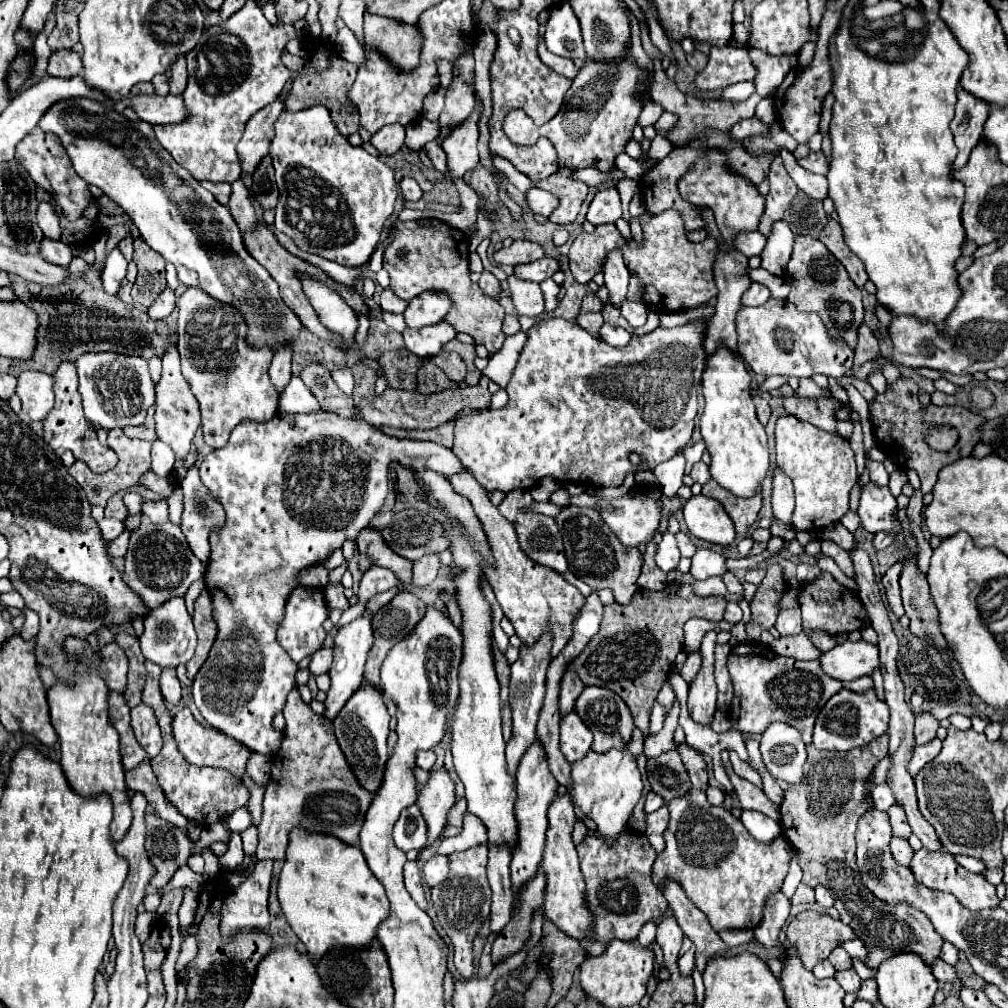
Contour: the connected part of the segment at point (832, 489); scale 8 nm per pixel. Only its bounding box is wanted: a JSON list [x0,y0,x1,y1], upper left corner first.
[775,416,857,530]

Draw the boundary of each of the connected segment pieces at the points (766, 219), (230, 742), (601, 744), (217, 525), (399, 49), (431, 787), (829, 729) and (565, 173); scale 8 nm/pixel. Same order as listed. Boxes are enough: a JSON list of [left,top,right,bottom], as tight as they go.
[[757,156,799,236],[173,708,249,778],[575,686,635,752],[181,464,225,564],[365,14,423,70],[417,768,455,846],[813,688,889,750],[531,166,589,226]]

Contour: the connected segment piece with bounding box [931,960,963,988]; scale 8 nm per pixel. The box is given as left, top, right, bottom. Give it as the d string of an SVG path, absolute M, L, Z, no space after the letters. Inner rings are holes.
M937 960L931 968L933 968L933 974L935 974L935 978L937 978L939 982L949 982L949 984L953 984L953 986L957 986L957 988L963 988L963 982L961 982L961 978L957 976L957 972L955 972L953 966L945 964L943 960Z

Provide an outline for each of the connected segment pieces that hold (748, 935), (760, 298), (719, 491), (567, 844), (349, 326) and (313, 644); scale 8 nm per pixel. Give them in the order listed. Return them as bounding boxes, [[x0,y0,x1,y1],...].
[[719,930,753,947],[743,282,769,306],[703,480,761,534],[541,794,607,956],[301,274,359,346],[277,586,329,664]]

